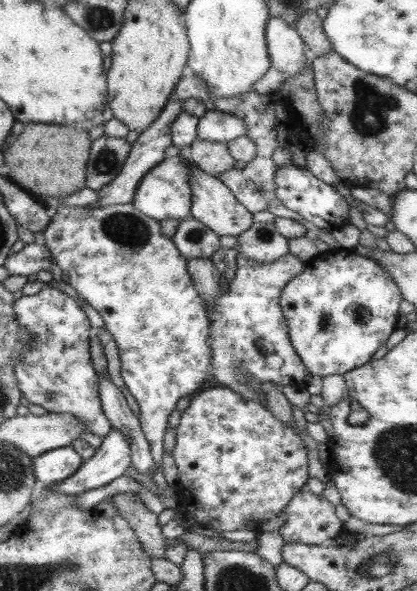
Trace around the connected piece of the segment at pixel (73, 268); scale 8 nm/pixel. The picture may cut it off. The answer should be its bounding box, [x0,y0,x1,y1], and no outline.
[41,203,211,471]

